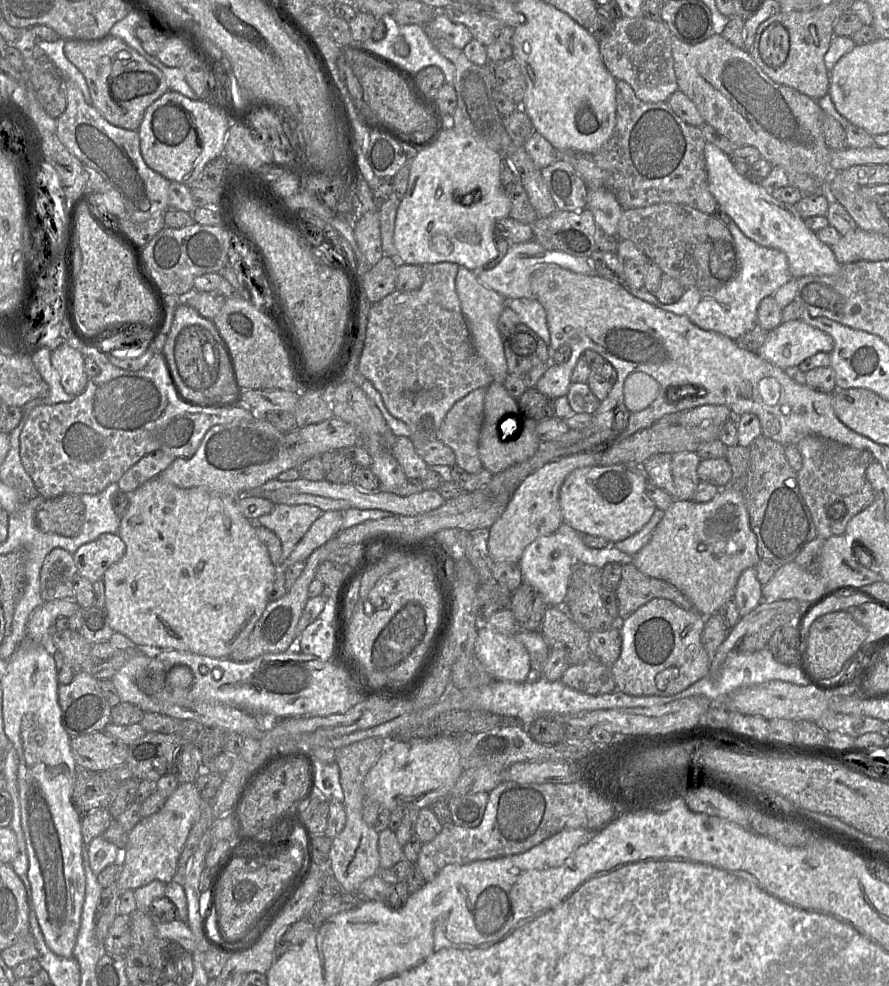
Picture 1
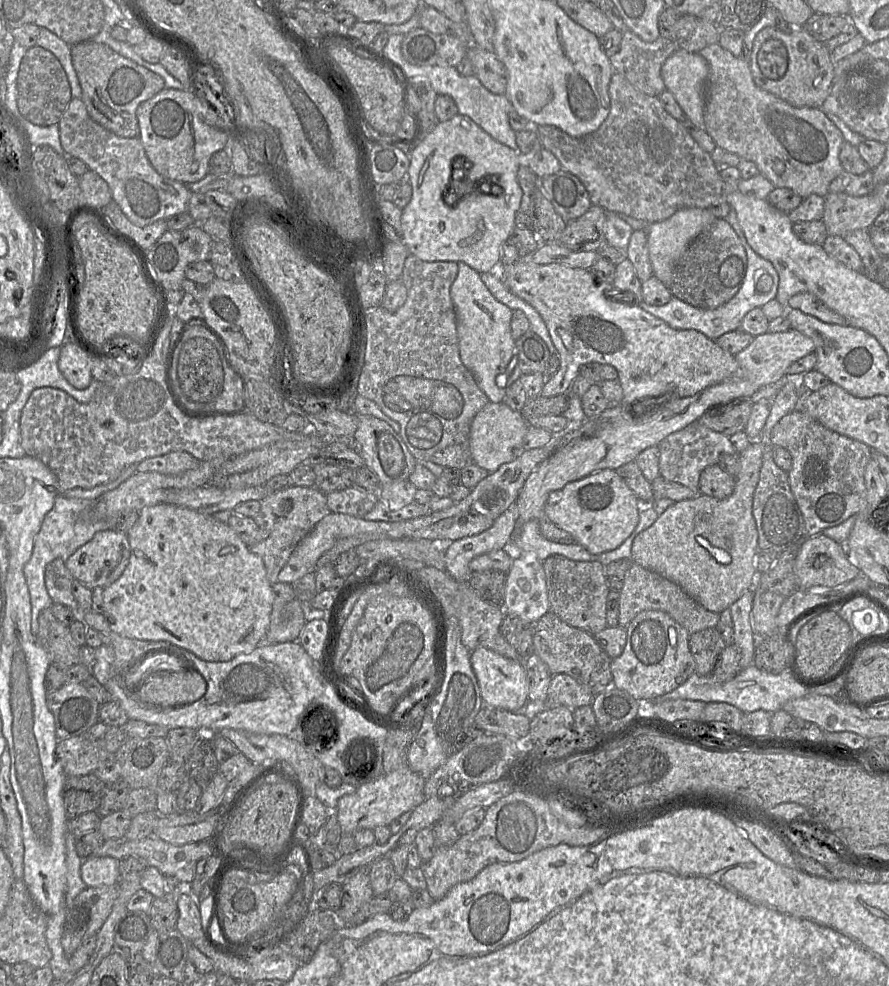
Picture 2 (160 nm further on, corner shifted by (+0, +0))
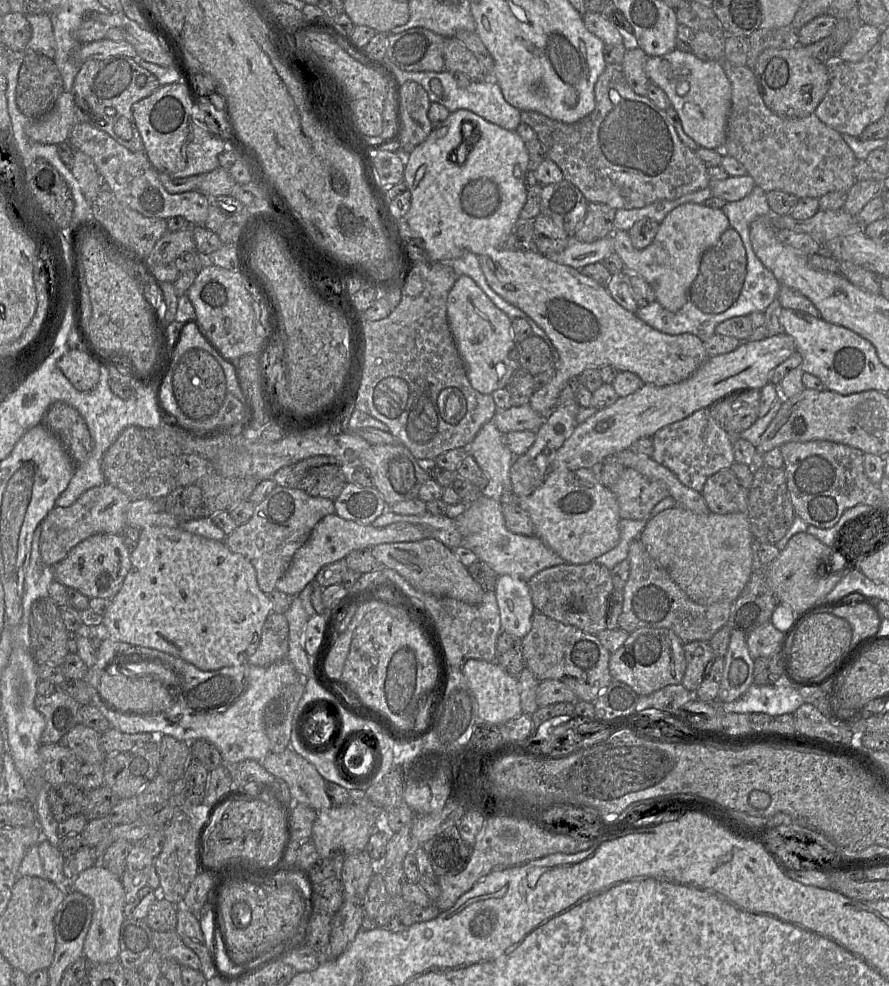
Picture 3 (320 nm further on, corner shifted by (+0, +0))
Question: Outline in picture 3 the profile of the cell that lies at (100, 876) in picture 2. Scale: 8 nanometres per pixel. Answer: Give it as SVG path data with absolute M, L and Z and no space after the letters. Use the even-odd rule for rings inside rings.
M94 865L71 881L74 889L93 902L93 915L83 947L83 956L92 965L118 960L120 950L120 929L125 919L124 908L127 904L121 879L103 865Z

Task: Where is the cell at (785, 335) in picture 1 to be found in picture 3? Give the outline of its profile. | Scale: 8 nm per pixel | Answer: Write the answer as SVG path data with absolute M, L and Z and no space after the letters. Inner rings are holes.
M784 332L759 341L742 341L734 351L708 357L687 379L671 385L644 384L626 397L619 397L607 408L578 424L556 452L551 470L590 469L610 455L628 449L635 441L650 437L674 422L683 420L702 408L710 408L727 396L743 390L760 390L772 371L797 351L794 339Z

